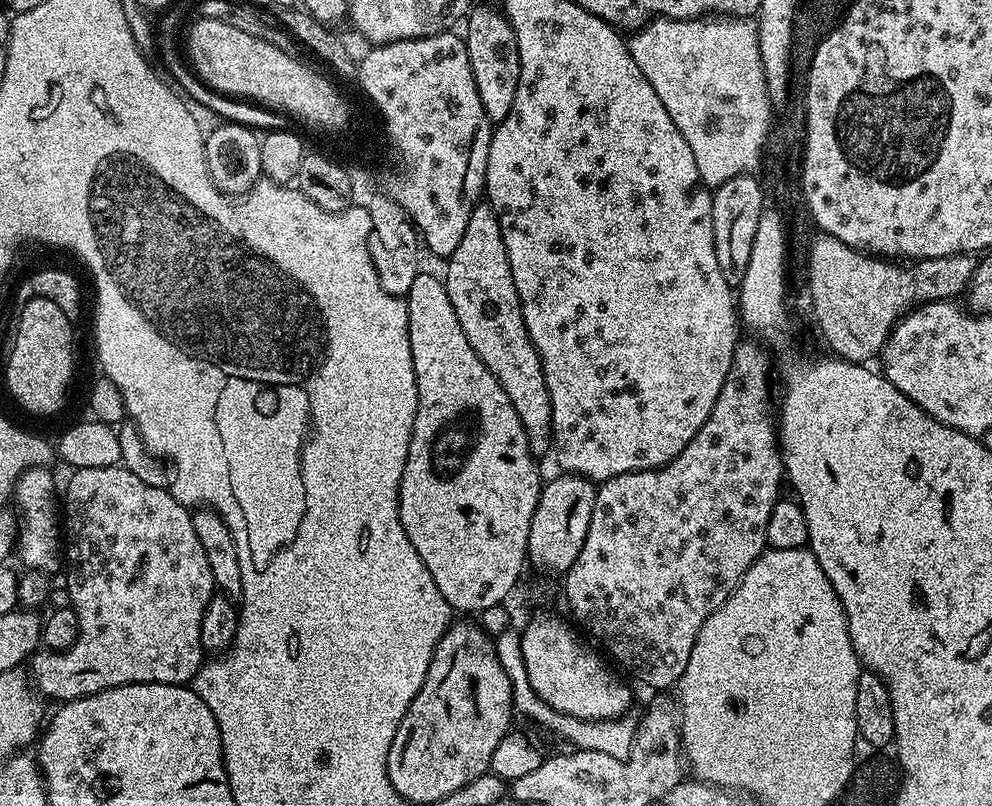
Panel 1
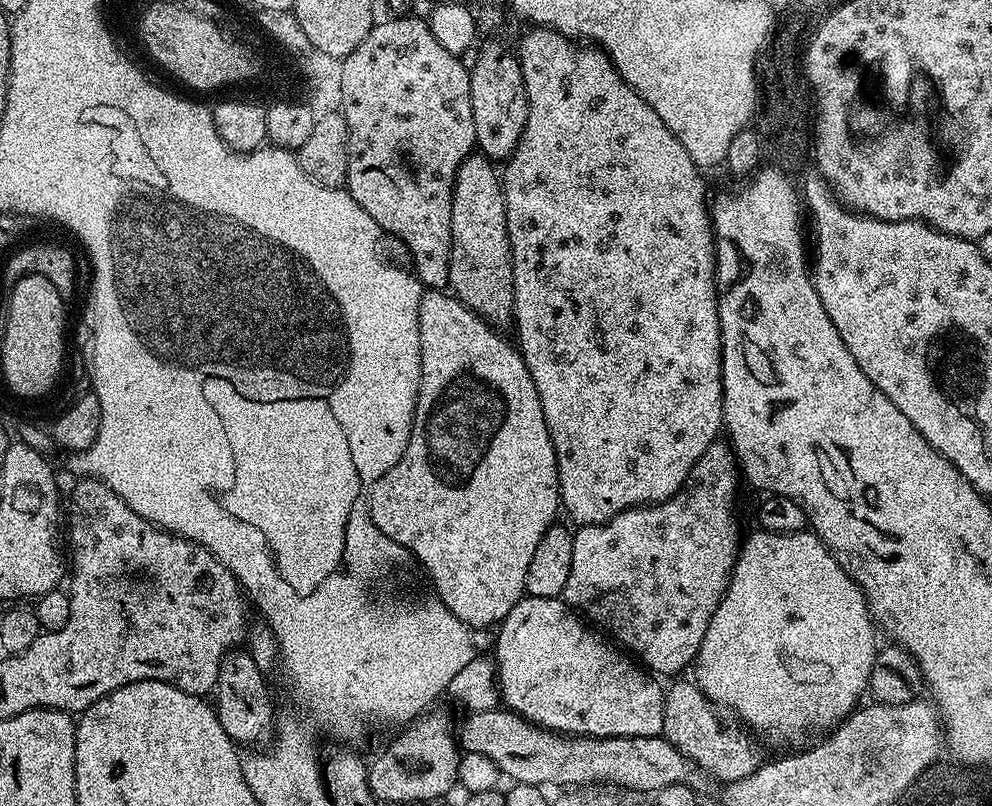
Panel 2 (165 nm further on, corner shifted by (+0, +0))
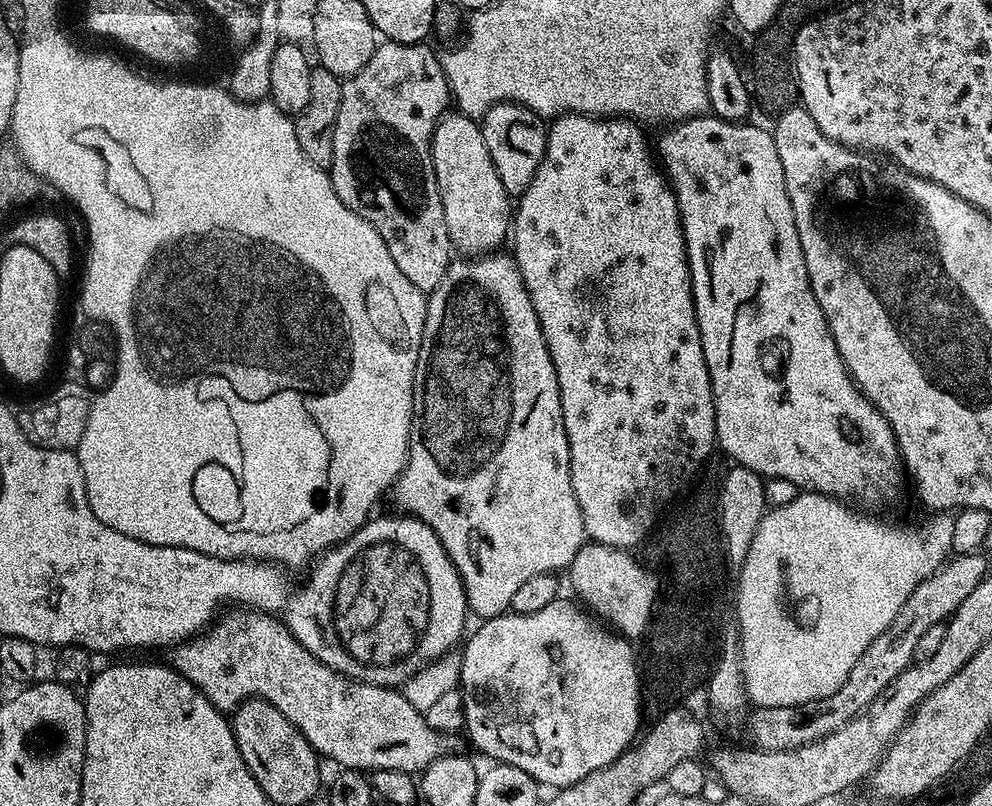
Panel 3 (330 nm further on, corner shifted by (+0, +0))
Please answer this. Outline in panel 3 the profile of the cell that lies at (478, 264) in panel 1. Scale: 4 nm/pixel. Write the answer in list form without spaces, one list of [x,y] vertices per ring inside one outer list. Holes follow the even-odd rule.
[[[459,110],[449,111],[440,117],[432,135],[432,165],[438,194],[442,198],[442,214],[446,214],[446,230],[452,240],[453,249],[461,257],[475,258],[497,251],[500,243],[510,236],[510,225],[514,219],[514,204],[490,162],[490,150],[486,150],[486,138],[482,138],[480,124],[473,117],[465,116]]]

